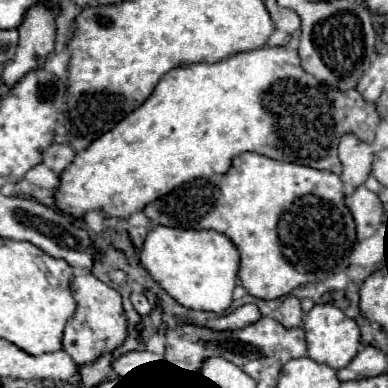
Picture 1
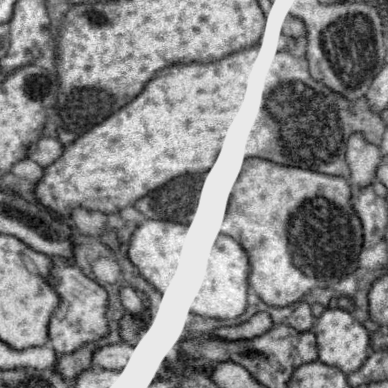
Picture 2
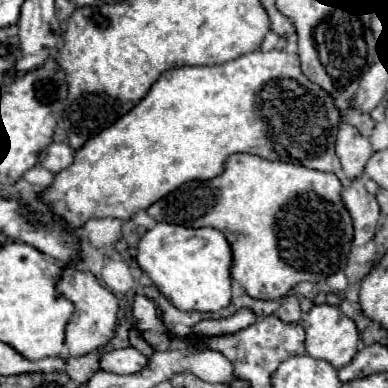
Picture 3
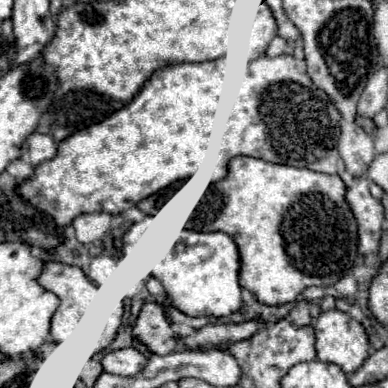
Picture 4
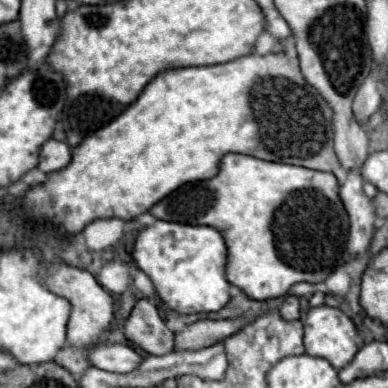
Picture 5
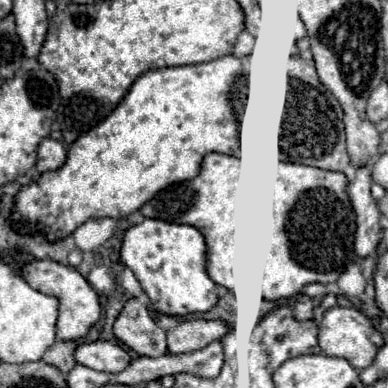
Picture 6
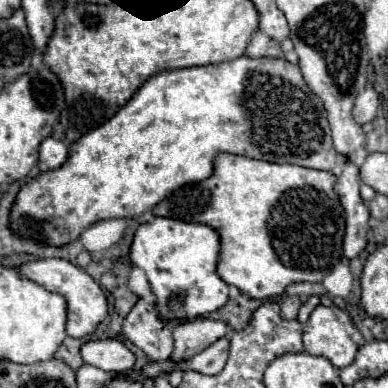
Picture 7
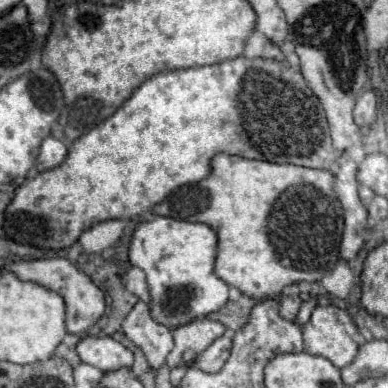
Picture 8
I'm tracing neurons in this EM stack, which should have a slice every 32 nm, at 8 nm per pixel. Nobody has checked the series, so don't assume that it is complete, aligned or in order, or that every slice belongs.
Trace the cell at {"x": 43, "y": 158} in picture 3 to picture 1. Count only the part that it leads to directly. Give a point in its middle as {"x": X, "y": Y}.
{"x": 58, "y": 157}

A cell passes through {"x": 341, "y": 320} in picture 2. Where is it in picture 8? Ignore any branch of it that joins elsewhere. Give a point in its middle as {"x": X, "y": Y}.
{"x": 329, "y": 333}

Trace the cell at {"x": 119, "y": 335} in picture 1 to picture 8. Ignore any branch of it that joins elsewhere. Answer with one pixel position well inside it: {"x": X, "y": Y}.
{"x": 85, "y": 302}

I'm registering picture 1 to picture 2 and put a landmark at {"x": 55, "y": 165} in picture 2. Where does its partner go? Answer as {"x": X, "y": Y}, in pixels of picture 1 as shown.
{"x": 67, "y": 171}

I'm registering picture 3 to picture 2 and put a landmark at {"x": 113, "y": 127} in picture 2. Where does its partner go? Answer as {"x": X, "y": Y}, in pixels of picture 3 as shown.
{"x": 123, "y": 132}

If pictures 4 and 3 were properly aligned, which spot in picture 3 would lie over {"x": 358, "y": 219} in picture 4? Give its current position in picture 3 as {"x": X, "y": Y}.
{"x": 352, "y": 216}

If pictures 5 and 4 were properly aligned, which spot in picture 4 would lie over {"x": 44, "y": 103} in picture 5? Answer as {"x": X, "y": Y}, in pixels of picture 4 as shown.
{"x": 31, "y": 97}

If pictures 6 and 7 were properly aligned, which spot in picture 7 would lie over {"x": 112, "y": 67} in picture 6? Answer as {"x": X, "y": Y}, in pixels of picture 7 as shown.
{"x": 124, "y": 67}

